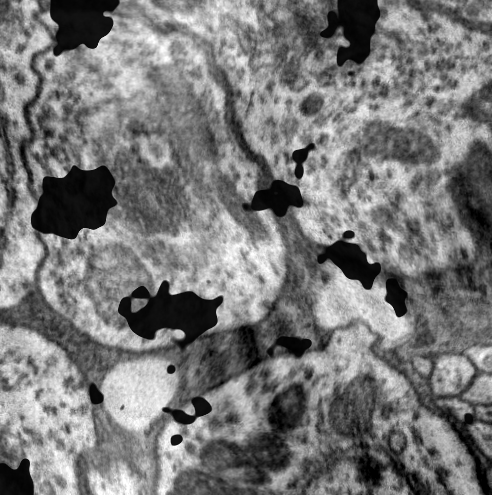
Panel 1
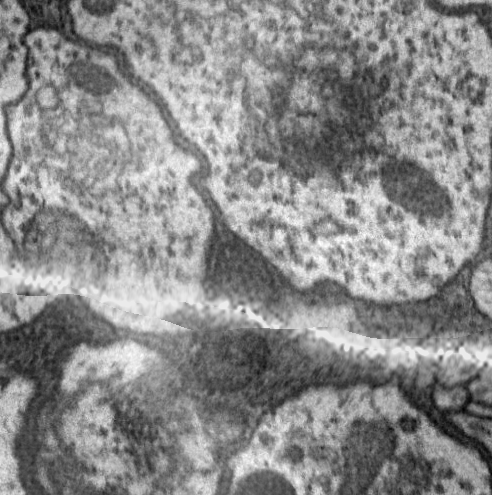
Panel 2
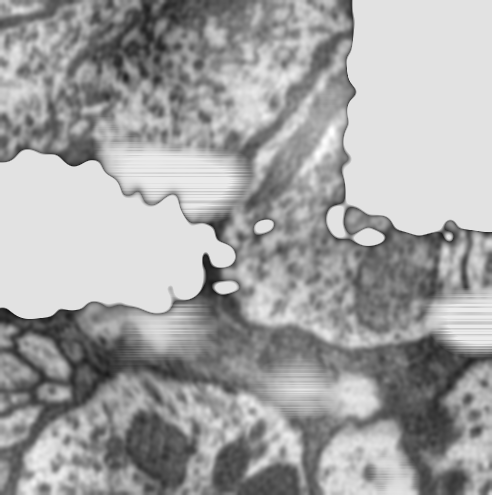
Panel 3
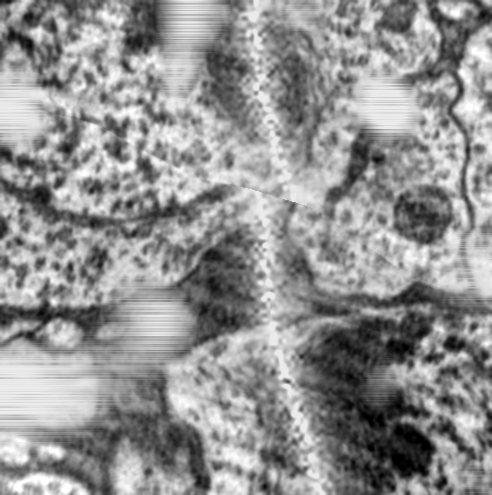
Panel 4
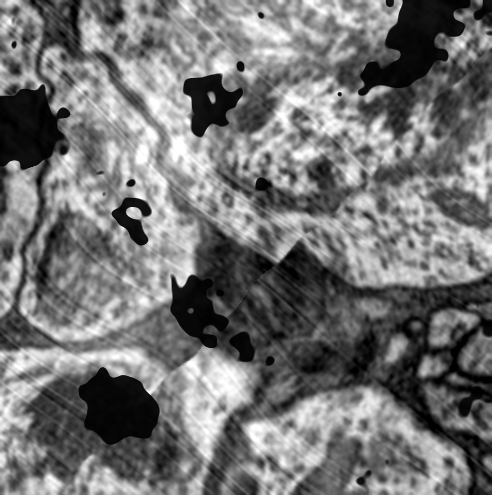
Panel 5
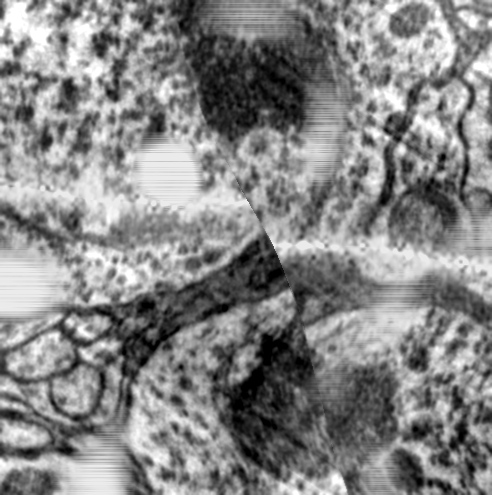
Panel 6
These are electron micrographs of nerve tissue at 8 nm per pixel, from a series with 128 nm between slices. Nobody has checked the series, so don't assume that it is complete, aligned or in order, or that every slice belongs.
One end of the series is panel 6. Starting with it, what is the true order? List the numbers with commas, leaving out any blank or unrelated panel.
6, 4, 5, 2, 3, 1

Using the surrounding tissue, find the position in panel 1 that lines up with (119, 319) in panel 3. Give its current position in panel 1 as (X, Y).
(367, 322)

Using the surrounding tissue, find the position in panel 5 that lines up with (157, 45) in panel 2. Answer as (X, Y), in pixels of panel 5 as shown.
(167, 60)

